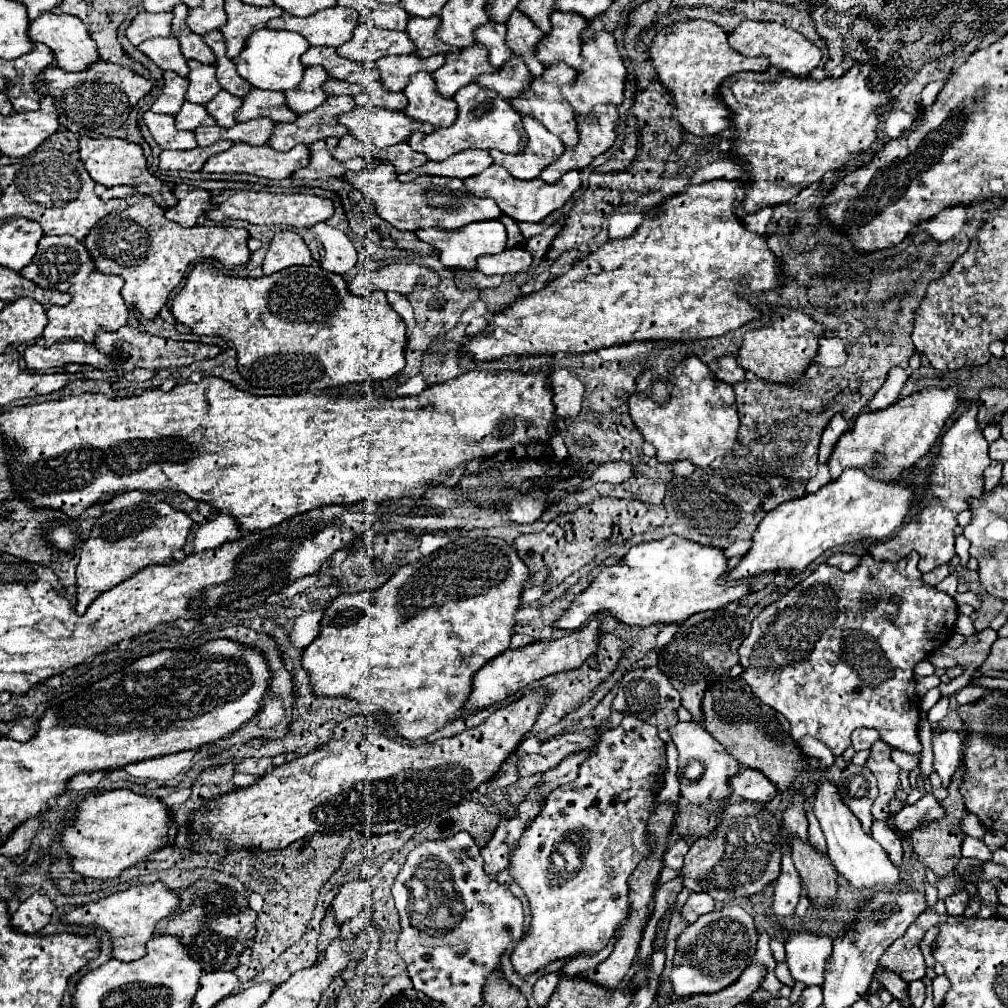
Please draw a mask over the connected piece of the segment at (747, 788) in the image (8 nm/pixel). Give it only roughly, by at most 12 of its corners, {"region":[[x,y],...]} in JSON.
{"region":[[753,769],[739,771],[731,781],[739,799],[769,803],[775,785]]}

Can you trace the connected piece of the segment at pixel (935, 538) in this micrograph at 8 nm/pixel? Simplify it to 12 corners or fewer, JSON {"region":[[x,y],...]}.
{"region":[[977,403],[943,435],[929,501],[895,537],[877,561],[911,551],[925,573],[955,555],[957,515],[983,493],[989,443]]}

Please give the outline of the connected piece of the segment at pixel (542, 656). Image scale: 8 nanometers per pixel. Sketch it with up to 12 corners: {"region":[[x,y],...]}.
{"region":[[599,621],[563,639],[507,649],[473,677],[463,713],[581,667]]}

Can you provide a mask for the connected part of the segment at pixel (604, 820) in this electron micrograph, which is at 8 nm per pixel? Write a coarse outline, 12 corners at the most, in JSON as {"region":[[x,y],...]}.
{"region":[[625,717],[509,853],[531,907],[517,975],[625,921],[663,789]]}

